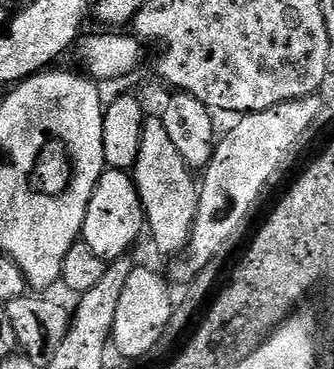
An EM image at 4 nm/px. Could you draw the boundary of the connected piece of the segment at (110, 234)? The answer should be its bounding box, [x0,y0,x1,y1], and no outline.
[81,171,147,261]

